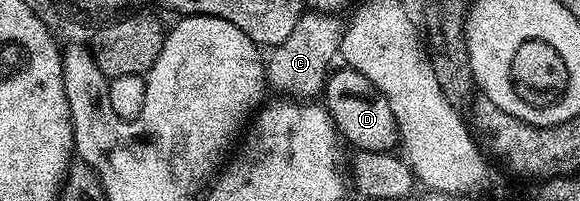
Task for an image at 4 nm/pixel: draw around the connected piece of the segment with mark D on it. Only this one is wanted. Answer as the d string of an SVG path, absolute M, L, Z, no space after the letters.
M345 65L339 68L339 71L334 69L327 74L324 88L324 106L339 134L358 151L393 152L400 140L392 105L388 105L384 93L380 93L364 73Z

